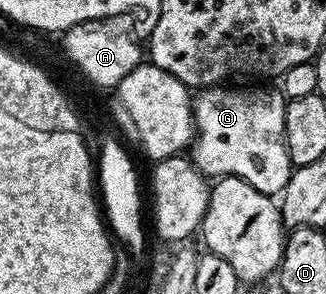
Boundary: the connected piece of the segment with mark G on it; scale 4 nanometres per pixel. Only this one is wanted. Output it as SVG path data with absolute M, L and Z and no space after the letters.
M268 85L206 87L193 98L192 113L195 139L190 146L190 158L203 175L233 175L247 183L257 184L263 195L276 197L283 192L294 170L286 145L283 91L271 91Z

